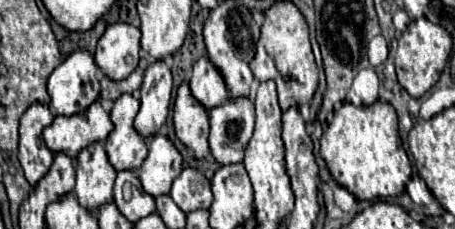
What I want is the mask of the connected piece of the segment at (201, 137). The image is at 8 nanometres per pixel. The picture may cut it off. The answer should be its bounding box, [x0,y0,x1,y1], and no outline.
[174,81,210,159]

